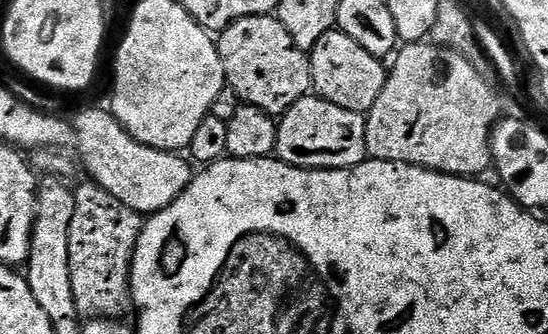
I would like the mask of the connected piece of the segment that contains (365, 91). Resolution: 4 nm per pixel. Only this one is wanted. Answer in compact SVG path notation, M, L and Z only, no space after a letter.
M339 31L328 32L315 42L312 52L308 53L311 74L313 75L312 91L321 99L335 106L343 106L343 110L367 114L371 106L375 106L375 98L385 85L387 68L382 57L367 54L355 38L347 38L347 34Z

